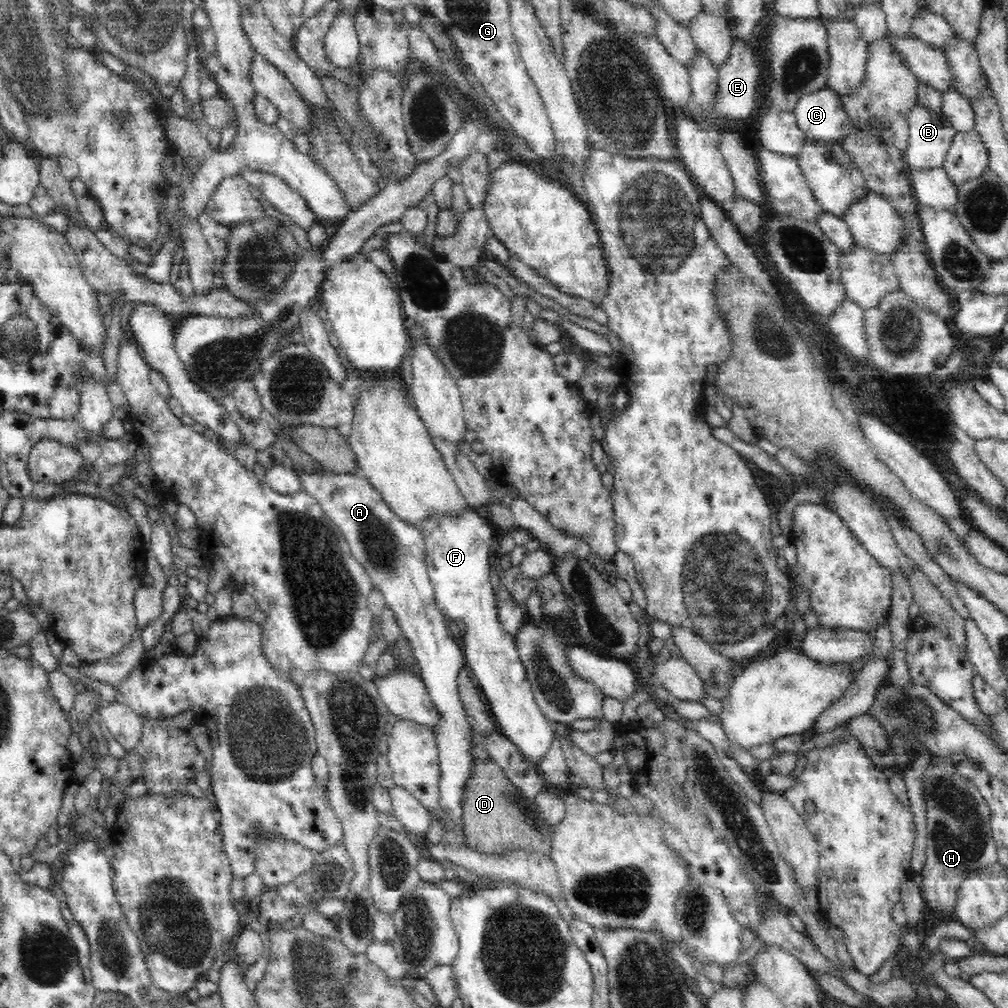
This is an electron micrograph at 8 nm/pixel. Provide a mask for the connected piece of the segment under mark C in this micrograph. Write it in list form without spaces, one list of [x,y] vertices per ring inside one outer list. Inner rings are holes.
[[[826,88],[807,92],[792,110],[798,130],[819,142],[836,142],[851,131],[836,93]]]

